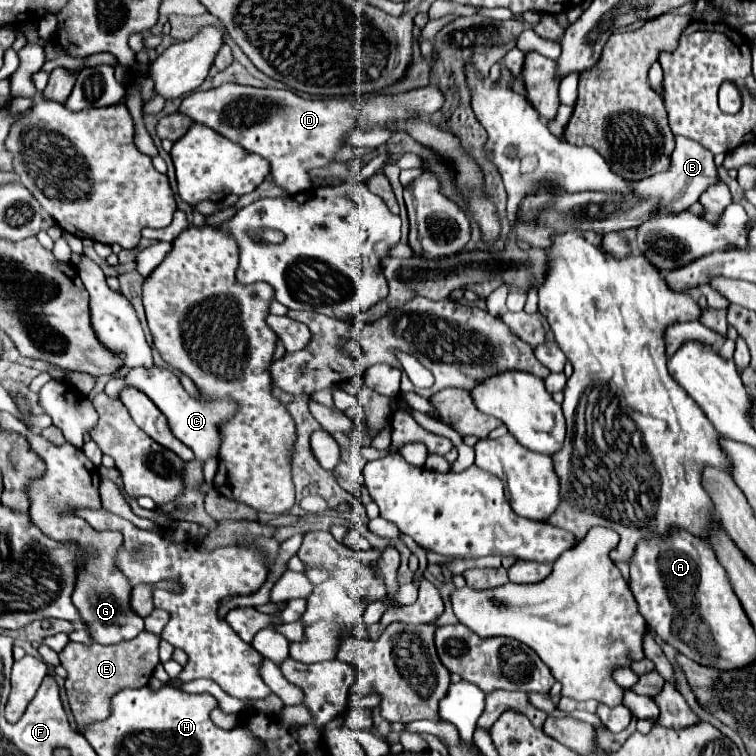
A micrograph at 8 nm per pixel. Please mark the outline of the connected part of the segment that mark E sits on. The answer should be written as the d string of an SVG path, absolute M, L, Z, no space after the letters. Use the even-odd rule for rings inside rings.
M139 633L131 641L123 641L117 645L81 645L69 643L61 653L61 665L67 669L65 689L69 695L71 711L77 719L79 731L85 731L85 725L93 721L103 721L111 715L111 697L127 687L143 687L149 683L153 669L159 663L159 637L153 633Z

